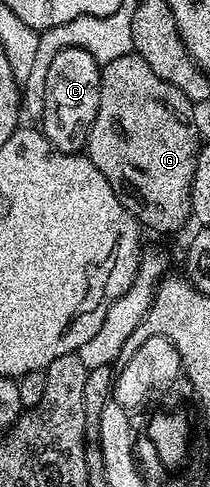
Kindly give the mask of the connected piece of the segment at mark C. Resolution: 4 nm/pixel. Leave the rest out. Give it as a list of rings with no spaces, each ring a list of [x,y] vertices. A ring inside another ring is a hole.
[[[62,49],[51,60],[45,78],[44,112],[40,130],[57,152],[81,153],[100,106],[102,68],[87,50]]]

